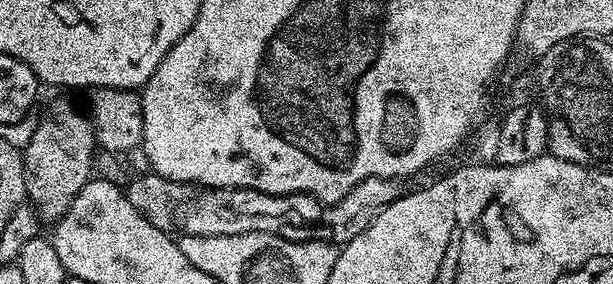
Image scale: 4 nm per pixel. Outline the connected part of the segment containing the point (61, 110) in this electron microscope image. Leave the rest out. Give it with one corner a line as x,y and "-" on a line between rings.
58,98
55,102
50,102
42,110
43,122
35,125
30,143
21,151
22,167
26,173
26,198
29,205
33,206
43,223
57,223
59,218
63,218
72,204
72,200
84,188
84,184
91,181
92,161
95,159
96,143
94,141
94,129
89,117
82,114
66,98

